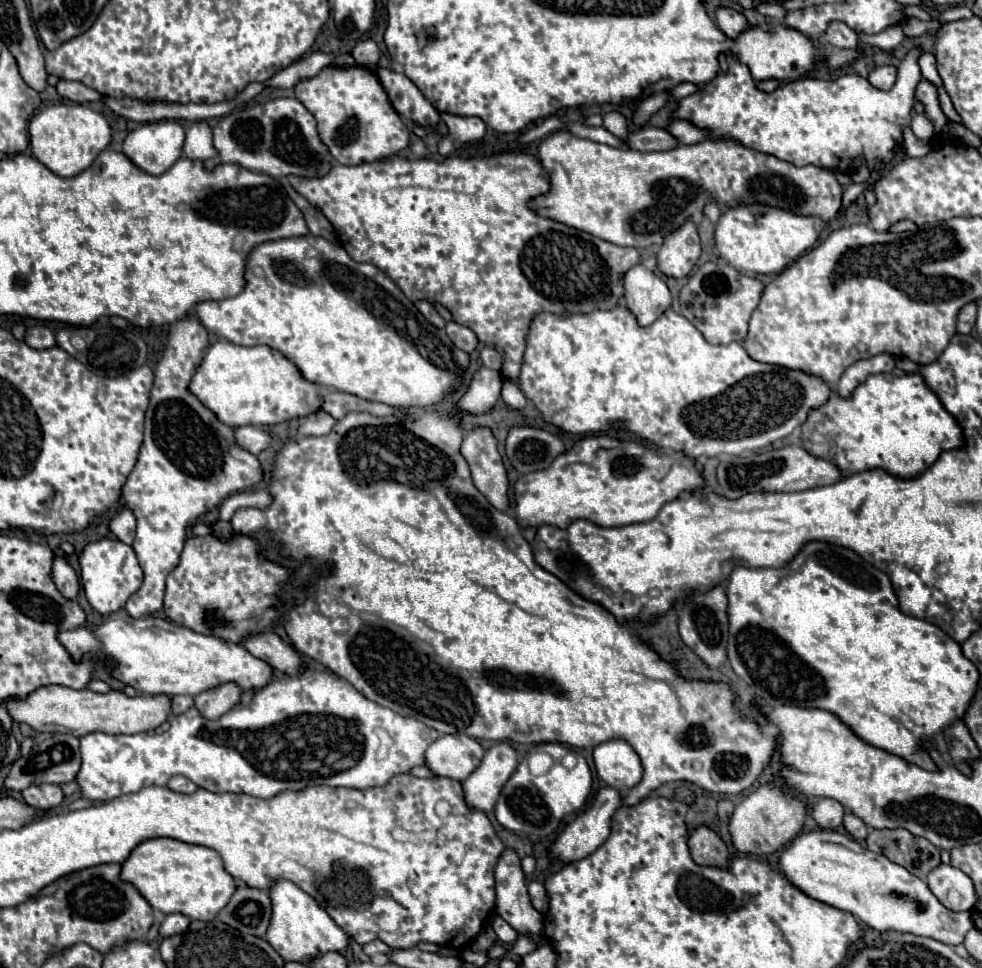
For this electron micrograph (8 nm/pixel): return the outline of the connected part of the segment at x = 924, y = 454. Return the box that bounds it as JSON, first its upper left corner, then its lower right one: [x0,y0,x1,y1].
[800,374,960,478]

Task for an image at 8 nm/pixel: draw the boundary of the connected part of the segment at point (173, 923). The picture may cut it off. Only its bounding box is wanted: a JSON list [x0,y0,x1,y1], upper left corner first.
[160,914,190,938]

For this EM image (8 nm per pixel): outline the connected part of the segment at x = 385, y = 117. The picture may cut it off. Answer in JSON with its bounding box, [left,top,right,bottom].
[294,66,408,164]

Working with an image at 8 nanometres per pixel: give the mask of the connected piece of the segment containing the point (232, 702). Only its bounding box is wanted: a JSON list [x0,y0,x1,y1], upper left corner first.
[196,682,240,718]

